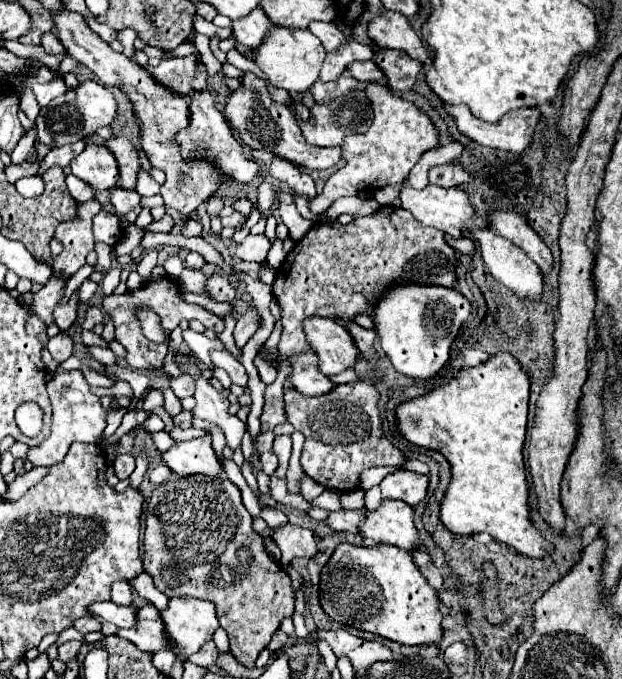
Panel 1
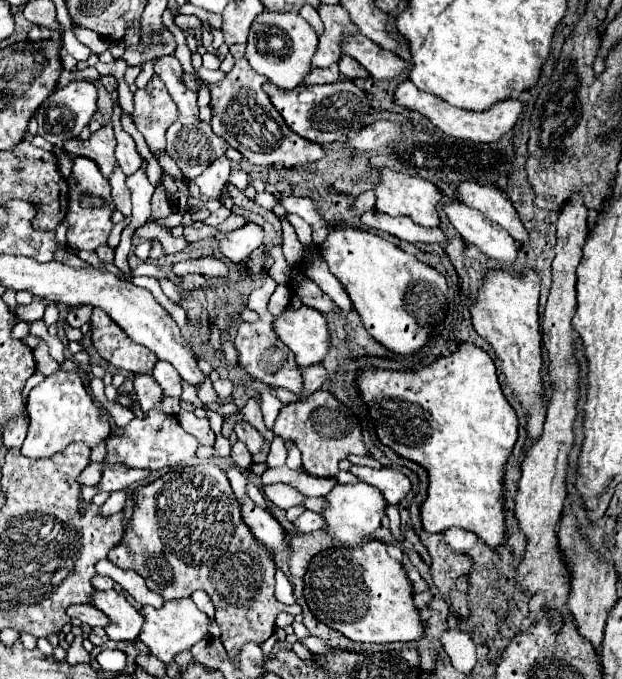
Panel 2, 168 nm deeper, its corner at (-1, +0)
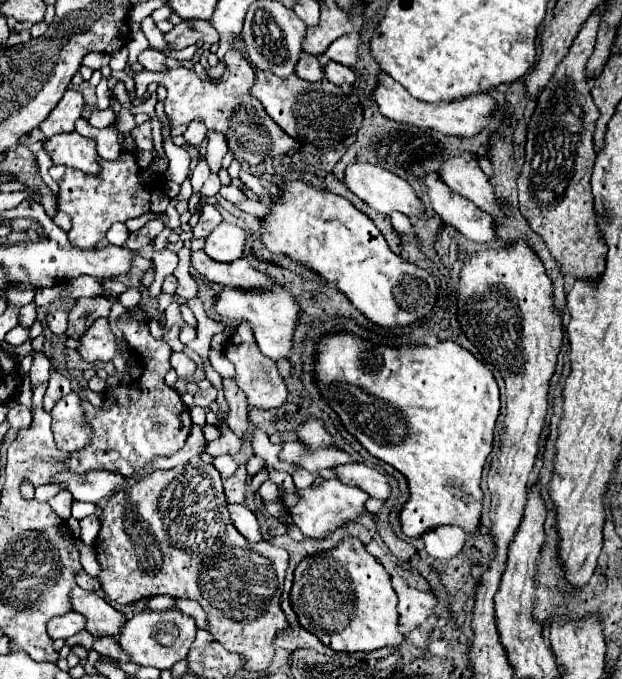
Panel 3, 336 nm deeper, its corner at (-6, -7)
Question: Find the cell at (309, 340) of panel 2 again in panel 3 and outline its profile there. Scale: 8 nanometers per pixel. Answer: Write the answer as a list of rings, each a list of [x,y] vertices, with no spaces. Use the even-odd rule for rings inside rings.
[[[225,287],[221,295],[217,297],[215,309],[219,315],[231,319],[231,321],[249,321],[255,327],[255,341],[259,343],[259,349],[269,359],[289,359],[293,351],[293,333],[297,325],[301,323],[301,307],[299,303],[285,291],[273,289],[273,291],[239,291]]]

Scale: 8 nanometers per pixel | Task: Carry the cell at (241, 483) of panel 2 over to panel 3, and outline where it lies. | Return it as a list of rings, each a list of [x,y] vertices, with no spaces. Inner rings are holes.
[[[221,455],[221,457],[215,457],[213,465],[219,469],[219,473],[223,475],[223,479],[233,477],[233,475],[235,475],[235,471],[237,471],[237,463],[233,461],[233,457],[231,457],[231,455]]]

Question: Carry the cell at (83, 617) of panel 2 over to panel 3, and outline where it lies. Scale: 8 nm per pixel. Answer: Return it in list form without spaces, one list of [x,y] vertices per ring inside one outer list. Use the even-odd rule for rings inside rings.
[[[77,611],[53,617],[47,623],[47,633],[51,633],[51,639],[67,639],[71,635],[75,635],[77,631],[85,629],[87,619],[83,615],[79,615]]]

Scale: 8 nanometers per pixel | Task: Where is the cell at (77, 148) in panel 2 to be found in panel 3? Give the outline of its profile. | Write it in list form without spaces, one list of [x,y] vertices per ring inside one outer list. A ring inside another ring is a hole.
[[[79,133],[55,135],[55,139],[45,141],[45,149],[49,151],[55,165],[75,167],[91,175],[97,175],[101,171],[97,143]]]

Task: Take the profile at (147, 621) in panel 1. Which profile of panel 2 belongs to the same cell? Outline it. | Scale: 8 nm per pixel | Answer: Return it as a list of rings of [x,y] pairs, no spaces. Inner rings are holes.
[[[94,590],[94,596],[90,596],[88,604],[108,616],[110,624],[104,630],[110,640],[136,640],[138,638],[144,618],[134,606],[128,604],[128,600],[122,594],[118,594],[116,590],[110,590],[110,592]]]

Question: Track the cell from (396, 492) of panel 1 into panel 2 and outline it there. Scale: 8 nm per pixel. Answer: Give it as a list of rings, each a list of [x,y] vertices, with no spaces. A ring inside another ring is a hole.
[[[350,466],[348,472],[354,474],[360,482],[376,486],[388,504],[398,504],[412,488],[410,480],[400,470],[392,470],[392,468],[374,470],[366,466]]]

